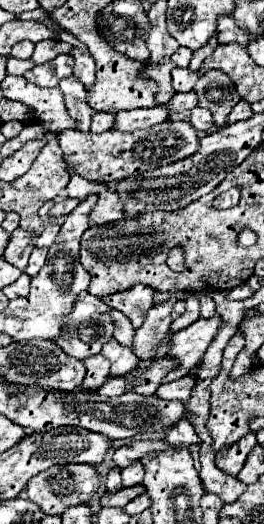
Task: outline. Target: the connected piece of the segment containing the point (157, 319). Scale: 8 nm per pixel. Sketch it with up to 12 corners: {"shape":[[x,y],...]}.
{"shape":[[169,297],[149,309],[133,339],[139,359],[155,351],[171,325],[175,301]]}

